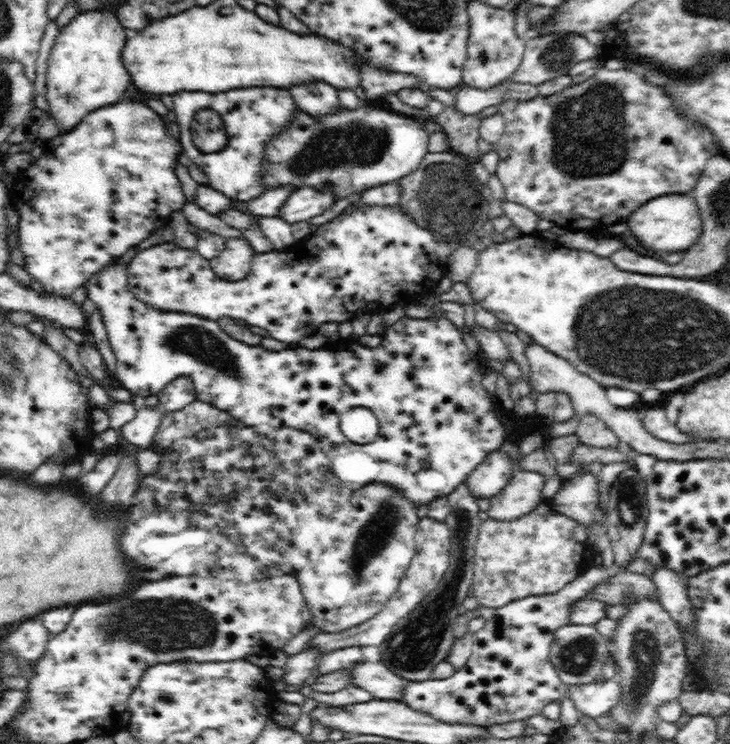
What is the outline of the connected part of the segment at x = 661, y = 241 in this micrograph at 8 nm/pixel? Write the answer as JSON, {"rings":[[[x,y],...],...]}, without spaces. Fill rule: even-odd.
{"rings":[[[666,194],[658,195],[652,200],[645,202],[634,212],[626,221],[626,226],[630,226],[632,234],[650,250],[664,250],[664,252],[680,252],[680,250],[688,250],[701,236],[703,230],[703,221],[701,220],[701,212],[696,205],[696,201],[687,194]]]}

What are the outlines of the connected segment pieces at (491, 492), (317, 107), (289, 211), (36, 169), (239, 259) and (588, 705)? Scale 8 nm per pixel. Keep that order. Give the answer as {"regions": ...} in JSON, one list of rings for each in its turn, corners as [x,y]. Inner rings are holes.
{"regions":[[[[500,449],[493,450],[467,475],[466,483],[476,498],[493,498],[513,475],[513,460]]],[[[316,81],[294,84],[288,88],[296,105],[312,116],[326,116],[342,109],[338,101],[338,89],[330,84]]],[[[304,186],[288,196],[278,216],[290,225],[303,221],[309,222],[309,219],[323,214],[332,207],[335,203],[332,194],[330,190]]],[[[112,104],[112,106],[103,106],[89,112],[80,122],[69,131],[60,133],[52,140],[44,142],[44,148],[60,148],[60,158],[54,154],[46,152],[42,154],[32,166],[19,170],[14,173],[14,182],[9,188],[11,197],[17,201],[20,211],[20,222],[18,222],[17,244],[22,254],[24,254],[25,269],[31,278],[39,282],[46,291],[46,294],[62,297],[70,297],[76,289],[81,288],[90,280],[95,272],[112,264],[117,258],[120,258],[128,248],[137,246],[140,240],[144,240],[150,232],[154,232],[154,226],[158,226],[158,220],[169,220],[173,212],[184,208],[186,202],[182,191],[182,185],[176,177],[176,164],[178,164],[178,155],[183,150],[181,143],[171,137],[166,127],[166,121],[162,117],[162,112],[156,113],[146,104]]],[[[244,237],[225,239],[225,247],[216,258],[210,259],[210,266],[218,278],[238,282],[248,276],[255,251]]],[[[613,679],[590,684],[570,685],[568,698],[574,701],[579,714],[598,718],[606,716],[621,702],[620,683]]]]}

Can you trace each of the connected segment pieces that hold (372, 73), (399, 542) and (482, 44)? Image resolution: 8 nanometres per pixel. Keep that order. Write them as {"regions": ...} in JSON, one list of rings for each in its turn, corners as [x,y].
{"regions":[[[[364,68],[360,84],[366,90],[368,101],[373,101],[383,98],[384,94],[397,94],[402,88],[418,89],[418,81],[419,78],[414,75]]],[[[368,484],[358,488],[350,500],[348,518],[344,524],[342,536],[334,542],[334,548],[328,548],[319,556],[318,562],[308,564],[298,572],[300,591],[312,611],[312,626],[321,629],[320,633],[336,634],[348,628],[354,628],[365,620],[376,616],[385,602],[398,588],[415,553],[415,534],[420,518],[416,515],[418,505],[410,501],[400,489],[382,484]]],[[[469,1],[470,36],[467,44],[466,62],[462,68],[462,83],[478,89],[490,89],[512,81],[522,62],[524,41],[514,30],[515,13]]]]}

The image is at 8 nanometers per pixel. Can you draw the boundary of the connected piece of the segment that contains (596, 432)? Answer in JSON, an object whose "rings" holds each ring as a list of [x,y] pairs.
{"rings":[[[586,413],[582,415],[579,422],[575,435],[578,436],[580,443],[596,447],[618,447],[620,444],[616,434],[600,420],[600,417]]]}

